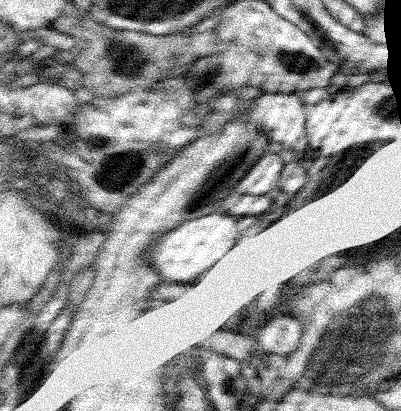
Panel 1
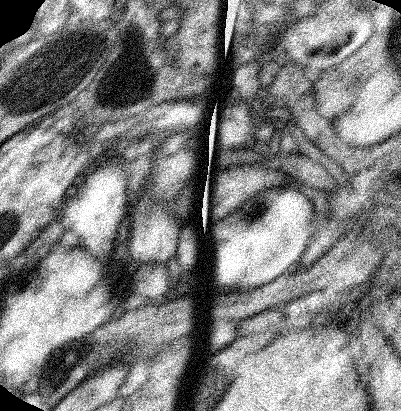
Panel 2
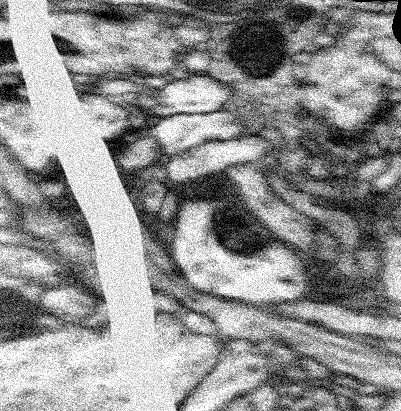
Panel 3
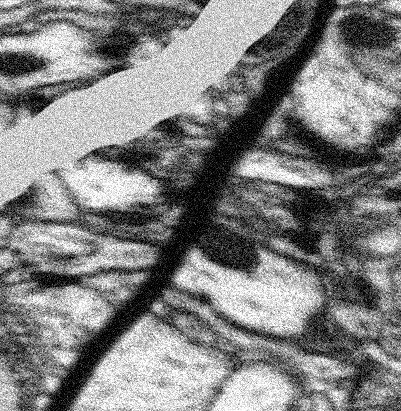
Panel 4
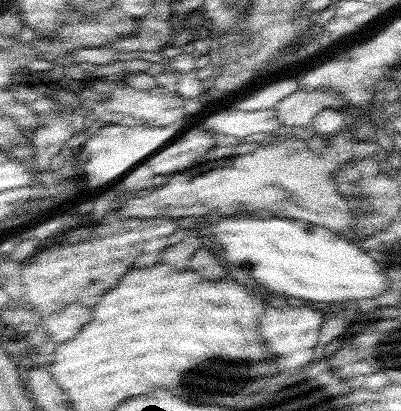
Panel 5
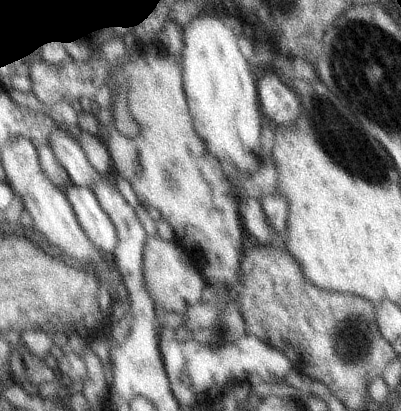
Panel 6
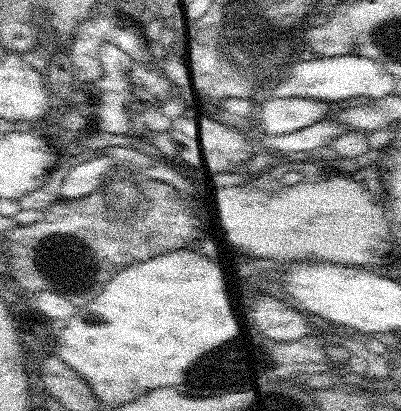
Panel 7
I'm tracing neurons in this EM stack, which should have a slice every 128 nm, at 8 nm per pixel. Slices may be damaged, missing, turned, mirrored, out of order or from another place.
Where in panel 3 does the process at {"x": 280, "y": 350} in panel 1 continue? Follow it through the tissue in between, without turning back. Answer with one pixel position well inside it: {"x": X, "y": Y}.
{"x": 69, "y": 305}

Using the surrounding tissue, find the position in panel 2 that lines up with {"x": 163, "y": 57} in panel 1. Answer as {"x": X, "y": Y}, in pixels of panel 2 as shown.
{"x": 101, "y": 103}

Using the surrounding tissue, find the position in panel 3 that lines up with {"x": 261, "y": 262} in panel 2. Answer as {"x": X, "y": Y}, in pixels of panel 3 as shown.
{"x": 203, "y": 272}

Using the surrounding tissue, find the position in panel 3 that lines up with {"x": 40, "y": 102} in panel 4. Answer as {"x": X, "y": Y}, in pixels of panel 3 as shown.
{"x": 14, "y": 96}

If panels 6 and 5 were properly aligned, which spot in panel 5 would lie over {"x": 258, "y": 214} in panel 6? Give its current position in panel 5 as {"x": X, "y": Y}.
{"x": 208, "y": 234}

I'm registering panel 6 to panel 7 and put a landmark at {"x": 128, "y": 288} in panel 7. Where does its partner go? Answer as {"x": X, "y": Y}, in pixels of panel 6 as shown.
{"x": 332, "y": 271}

